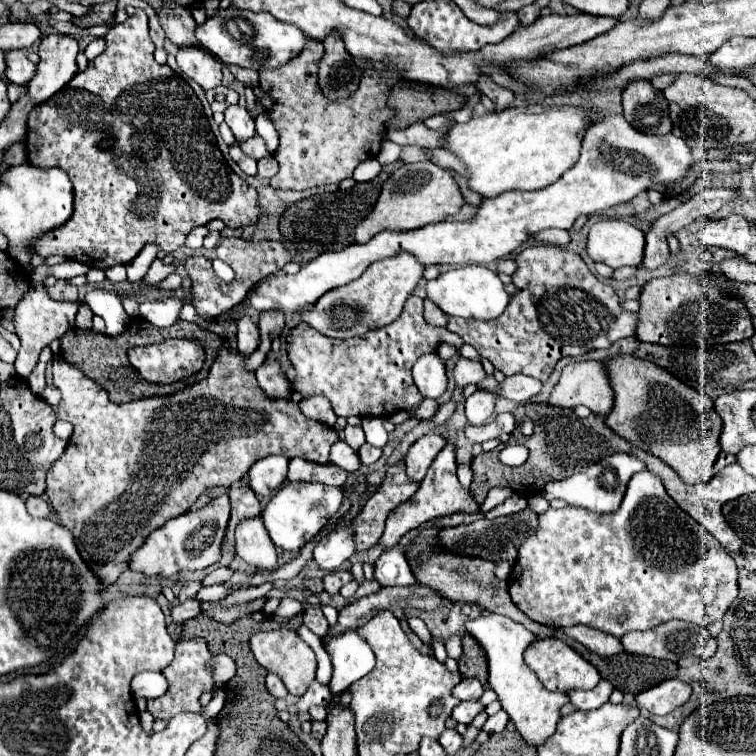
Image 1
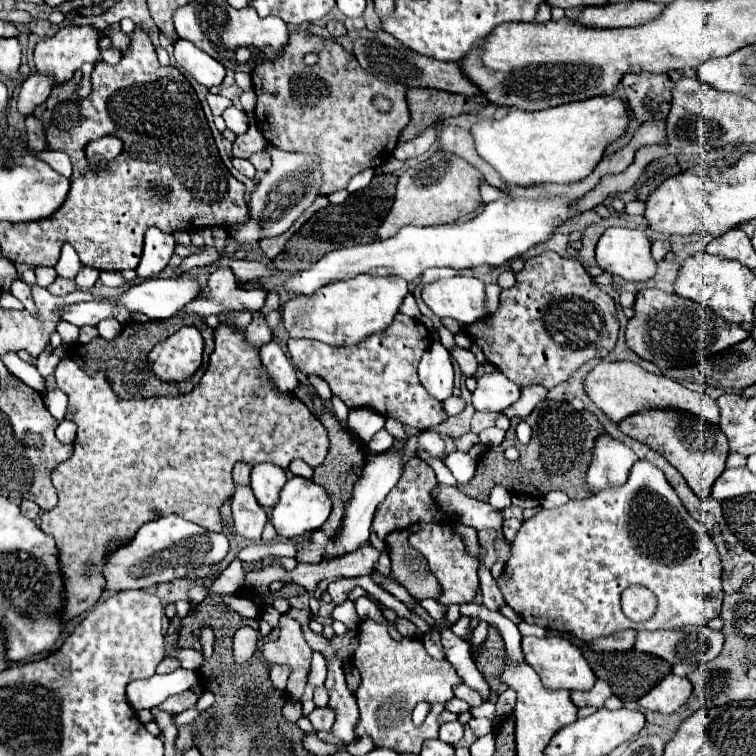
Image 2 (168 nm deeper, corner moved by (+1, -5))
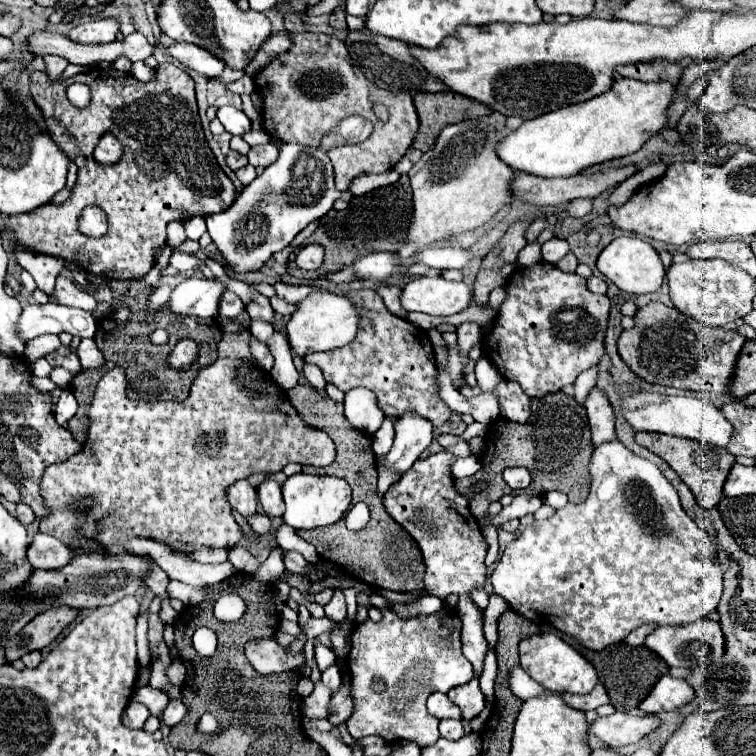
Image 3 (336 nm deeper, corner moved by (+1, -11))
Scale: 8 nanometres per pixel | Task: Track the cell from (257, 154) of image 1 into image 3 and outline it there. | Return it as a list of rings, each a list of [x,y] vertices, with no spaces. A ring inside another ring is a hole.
[[[229,150],[229,154],[227,154],[227,166],[231,168],[231,170],[239,170],[239,168],[243,168],[243,166],[247,166],[249,162],[247,162],[247,158],[245,156],[241,156],[239,152],[235,152],[235,150]]]

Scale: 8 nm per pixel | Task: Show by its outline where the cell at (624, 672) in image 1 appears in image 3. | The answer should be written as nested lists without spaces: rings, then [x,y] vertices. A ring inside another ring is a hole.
[[[619,642],[615,646],[607,646],[599,652],[583,648],[583,656],[595,666],[599,680],[607,688],[611,704],[619,712],[629,712],[629,710],[637,708],[641,704],[641,700],[645,700],[645,696],[651,692],[651,688],[655,686],[659,676],[669,672],[669,666],[655,652],[651,652],[645,646],[635,648],[635,646],[629,646],[625,642]]]

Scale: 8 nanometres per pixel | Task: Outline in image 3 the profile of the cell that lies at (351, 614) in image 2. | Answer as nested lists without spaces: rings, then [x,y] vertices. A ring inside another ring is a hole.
[[[309,618],[307,620],[307,624],[305,624],[305,630],[307,630],[307,638],[317,638],[319,634],[323,634],[323,632],[331,632],[331,628],[333,628],[335,624],[333,624],[333,620],[325,620],[325,618]]]

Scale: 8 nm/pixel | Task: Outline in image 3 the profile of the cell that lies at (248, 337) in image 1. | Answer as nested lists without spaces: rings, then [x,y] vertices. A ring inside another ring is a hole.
[[[251,286],[251,294],[253,294],[253,300],[245,306],[245,310],[249,312],[249,316],[273,322],[273,308],[269,304],[269,298],[263,296],[263,294],[259,294],[253,286]]]

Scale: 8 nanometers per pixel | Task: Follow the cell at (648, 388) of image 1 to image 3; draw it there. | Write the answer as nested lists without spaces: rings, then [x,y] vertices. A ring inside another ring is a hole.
[[[637,432],[635,440],[639,446],[651,450],[659,458],[663,458],[679,476],[681,480],[693,490],[697,502],[705,508],[711,510],[719,504],[723,498],[723,484],[729,476],[731,466],[735,464],[735,456],[731,456],[725,448],[707,448],[707,444],[695,444],[695,440],[683,440],[683,438],[671,438],[667,434],[649,434],[649,432]]]

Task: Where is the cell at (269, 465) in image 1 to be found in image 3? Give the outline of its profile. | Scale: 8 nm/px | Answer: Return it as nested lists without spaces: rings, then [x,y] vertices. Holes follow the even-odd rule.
[[[267,478],[267,480],[257,488],[257,496],[259,496],[259,502],[261,502],[261,506],[263,506],[263,512],[265,512],[269,518],[283,516],[283,512],[285,512],[285,502],[283,502],[283,496],[281,496],[281,484],[277,484],[275,480]]]

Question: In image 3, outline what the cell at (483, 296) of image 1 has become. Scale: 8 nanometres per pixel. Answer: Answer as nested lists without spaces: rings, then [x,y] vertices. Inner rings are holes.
[[[417,276],[401,292],[401,306],[407,312],[431,316],[453,316],[469,306],[473,298],[465,282],[449,282],[441,276]]]

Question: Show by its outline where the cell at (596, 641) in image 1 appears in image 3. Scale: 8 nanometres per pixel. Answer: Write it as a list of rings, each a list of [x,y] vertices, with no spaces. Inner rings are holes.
[[[643,624],[643,626],[635,628],[635,630],[625,638],[625,642],[627,642],[629,646],[641,646],[643,640],[649,636],[649,632],[653,632],[655,628],[657,628],[655,624]]]

